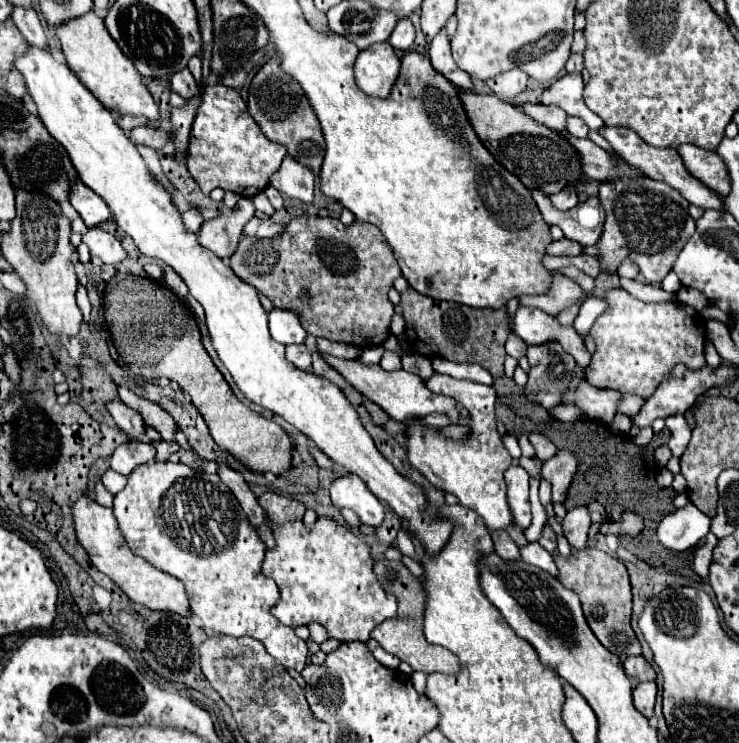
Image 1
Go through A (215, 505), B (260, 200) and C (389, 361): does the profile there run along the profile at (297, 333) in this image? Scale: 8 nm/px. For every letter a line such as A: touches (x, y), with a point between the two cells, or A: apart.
A: apart
B: apart
C: apart

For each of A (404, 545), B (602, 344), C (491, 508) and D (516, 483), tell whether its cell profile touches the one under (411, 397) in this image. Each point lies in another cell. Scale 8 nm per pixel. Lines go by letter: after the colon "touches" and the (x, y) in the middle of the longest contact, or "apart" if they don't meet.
A: apart
B: apart
C: touches (437, 393)
D: apart

